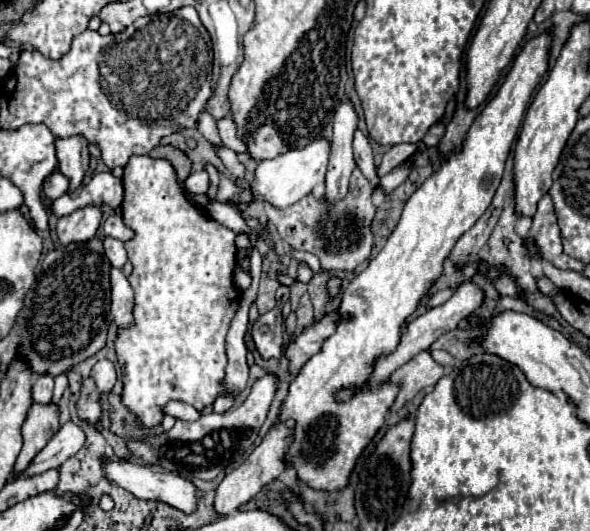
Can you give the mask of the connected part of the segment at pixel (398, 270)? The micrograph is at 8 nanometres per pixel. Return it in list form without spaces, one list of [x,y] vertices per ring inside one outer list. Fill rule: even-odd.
[[[544,33],[540,37],[534,37],[532,41],[526,43],[522,53],[514,59],[514,65],[510,73],[506,75],[502,87],[498,89],[496,97],[482,109],[482,113],[476,117],[474,125],[470,127],[464,147],[458,155],[452,155],[446,163],[442,163],[432,177],[424,181],[424,185],[408,199],[402,217],[398,225],[394,227],[392,235],[388,237],[386,245],[382,251],[368,261],[368,267],[362,269],[344,289],[342,301],[338,307],[338,325],[334,335],[330,335],[324,343],[322,349],[310,357],[300,373],[292,379],[288,387],[288,395],[284,397],[278,413],[278,421],[294,421],[294,433],[292,433],[292,443],[288,445],[284,453],[284,465],[294,467],[296,475],[302,483],[316,491],[342,491],[350,483],[350,475],[356,467],[358,457],[362,451],[370,445],[372,437],[380,431],[380,427],[386,421],[386,413],[390,411],[392,403],[398,397],[400,383],[392,383],[390,379],[370,385],[370,377],[374,373],[376,361],[380,357],[386,357],[394,353],[400,345],[402,337],[402,327],[406,319],[418,309],[418,303],[422,297],[428,295],[432,283],[438,281],[442,275],[442,265],[446,257],[450,255],[452,247],[460,239],[462,233],[466,233],[490,207],[492,197],[500,185],[502,171],[506,157],[510,153],[510,145],[518,135],[520,123],[522,123],[522,113],[532,97],[532,91],[540,83],[540,77],[548,69],[548,51],[550,51],[550,35]],[[342,389],[350,389],[354,395],[348,401],[338,401],[336,393]]]

